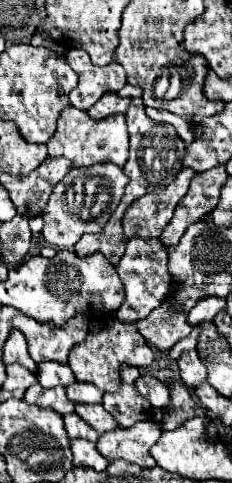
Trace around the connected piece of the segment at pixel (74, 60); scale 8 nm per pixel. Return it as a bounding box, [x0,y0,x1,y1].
[67,49,127,111]

